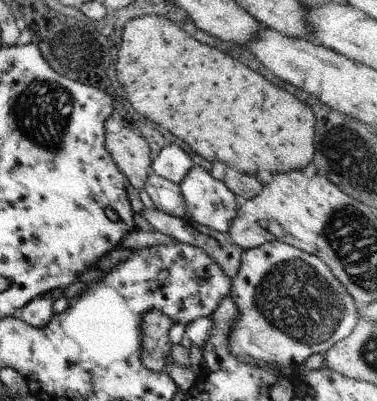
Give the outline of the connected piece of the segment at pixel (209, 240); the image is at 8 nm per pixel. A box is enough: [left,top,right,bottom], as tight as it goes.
[139,209,243,280]

